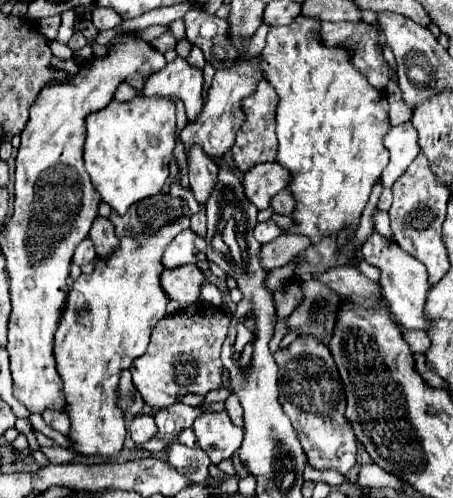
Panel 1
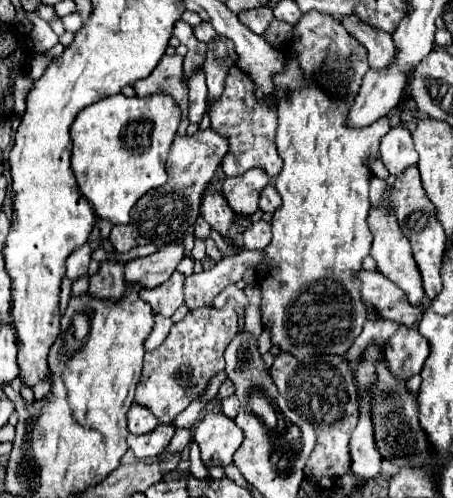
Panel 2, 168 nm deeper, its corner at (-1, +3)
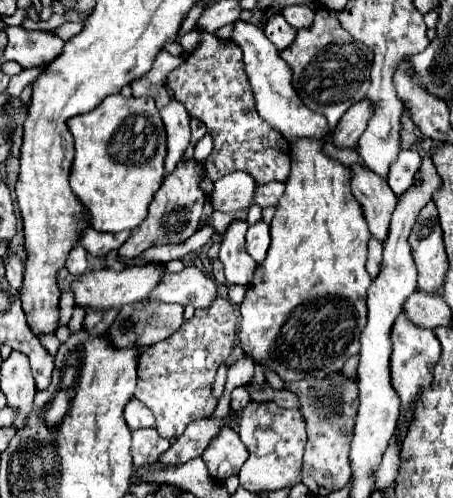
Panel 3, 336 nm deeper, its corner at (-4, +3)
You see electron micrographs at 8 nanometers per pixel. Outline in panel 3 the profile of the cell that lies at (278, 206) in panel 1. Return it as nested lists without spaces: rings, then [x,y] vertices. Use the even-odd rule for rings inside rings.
[[[269,182],[269,184],[263,184],[263,186],[257,186],[257,192],[255,192],[255,200],[261,208],[267,208],[267,206],[277,206],[277,200],[281,198],[285,190],[285,184],[281,182]]]

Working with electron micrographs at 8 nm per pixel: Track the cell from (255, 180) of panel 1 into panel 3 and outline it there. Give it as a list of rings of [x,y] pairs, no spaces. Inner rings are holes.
[[[233,172],[215,182],[211,192],[211,202],[215,210],[221,212],[235,212],[245,210],[255,204],[255,190],[257,182],[247,172]]]

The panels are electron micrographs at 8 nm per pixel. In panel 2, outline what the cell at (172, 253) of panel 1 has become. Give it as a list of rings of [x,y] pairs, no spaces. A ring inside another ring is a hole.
[[[168,244],[160,248],[156,254],[130,260],[124,266],[124,282],[138,280],[142,288],[156,288],[170,278],[170,274],[176,270],[182,258],[184,258],[184,246]]]

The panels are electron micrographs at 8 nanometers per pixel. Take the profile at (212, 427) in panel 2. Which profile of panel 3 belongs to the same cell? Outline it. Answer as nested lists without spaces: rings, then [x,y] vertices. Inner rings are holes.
[[[223,426],[201,458],[205,460],[211,476],[225,480],[227,476],[239,472],[241,464],[247,460],[247,448],[233,428]]]

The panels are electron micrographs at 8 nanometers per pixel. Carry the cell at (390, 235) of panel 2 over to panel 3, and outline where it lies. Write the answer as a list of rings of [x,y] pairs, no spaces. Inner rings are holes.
[[[351,166],[353,178],[351,178],[351,190],[355,198],[361,202],[361,208],[365,212],[365,220],[369,224],[369,230],[375,240],[385,242],[389,236],[389,224],[391,216],[397,208],[397,194],[389,188],[387,180],[377,176],[375,172],[361,168],[361,166]]]

